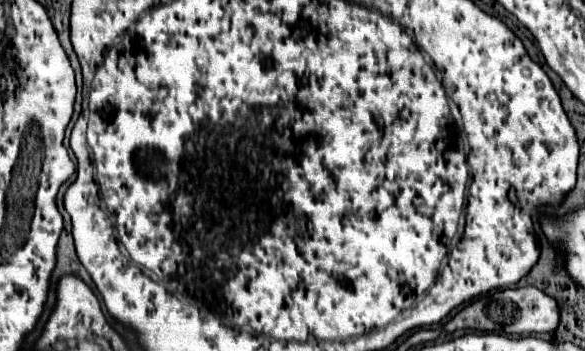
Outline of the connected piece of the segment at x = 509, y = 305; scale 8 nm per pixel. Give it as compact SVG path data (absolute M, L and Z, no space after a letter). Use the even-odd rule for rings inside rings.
M515 287L515 289L501 289L481 295L471 305L477 307L465 307L453 317L455 327L471 327L481 331L501 331L503 335L527 335L527 333L555 333L559 323L559 307L557 301L537 287Z

